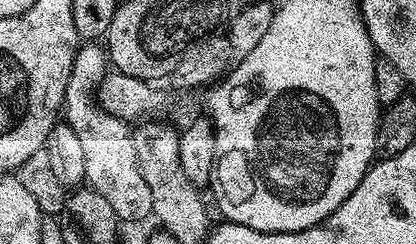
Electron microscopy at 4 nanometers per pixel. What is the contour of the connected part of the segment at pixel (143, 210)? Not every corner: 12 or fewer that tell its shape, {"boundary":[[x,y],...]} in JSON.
{"boundary":[[79,47],[64,120],[85,183],[119,221],[152,213],[131,125],[96,99],[104,48]]}

